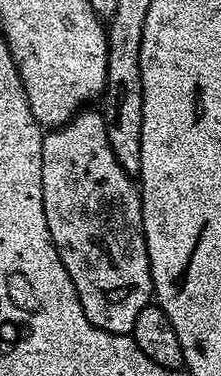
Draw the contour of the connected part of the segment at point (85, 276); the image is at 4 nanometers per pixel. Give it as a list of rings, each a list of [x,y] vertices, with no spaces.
[[[86,108],[80,111],[65,126],[50,129],[41,139],[43,144],[43,212],[47,216],[47,228],[51,232],[51,240],[59,252],[59,260],[63,260],[63,268],[67,268],[67,276],[71,276],[71,284],[77,293],[79,304],[83,304],[83,312],[95,328],[103,328],[107,332],[116,334],[132,335],[135,328],[135,319],[139,317],[139,312],[150,305],[153,298],[153,277],[149,267],[149,257],[147,256],[147,244],[145,243],[145,233],[143,232],[143,220],[141,219],[141,196],[139,186],[115,158],[115,152],[111,150],[111,140],[107,140],[107,128],[105,127],[105,115],[100,109]]]

